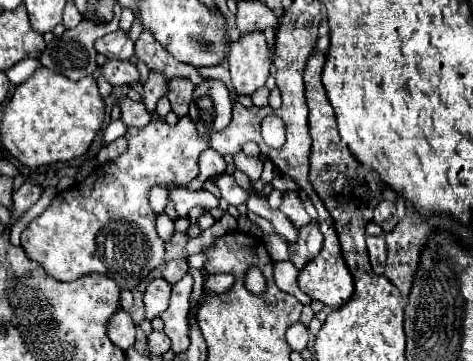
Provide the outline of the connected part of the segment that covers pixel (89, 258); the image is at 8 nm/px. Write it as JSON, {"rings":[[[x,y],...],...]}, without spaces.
{"rings":[[[180,116],[176,126],[170,126],[166,124],[164,118],[158,118],[144,128],[128,128],[126,140],[128,140],[128,150],[120,158],[104,166],[96,166],[82,184],[76,184],[56,194],[51,205],[22,232],[22,246],[28,252],[28,256],[40,262],[42,268],[56,280],[74,282],[76,278],[98,272],[102,276],[114,278],[114,282],[122,290],[134,290],[154,268],[158,268],[164,262],[162,254],[164,242],[156,234],[154,226],[156,214],[154,210],[150,210],[148,202],[148,192],[154,186],[168,188],[179,218],[186,217],[195,206],[207,210],[219,206],[219,200],[209,191],[188,190],[188,184],[198,174],[196,160],[208,148],[208,140],[198,134],[190,116]]]}

